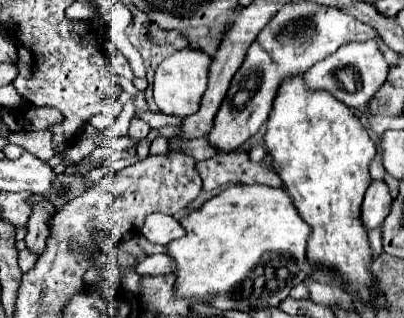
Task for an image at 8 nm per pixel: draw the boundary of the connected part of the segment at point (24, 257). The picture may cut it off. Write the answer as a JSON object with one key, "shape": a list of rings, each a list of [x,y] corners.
{"shape":[[[23,249],[23,251],[19,253],[19,267],[21,267],[21,271],[27,273],[27,271],[35,265],[37,259],[39,259],[39,257],[37,257],[35,253],[31,253],[29,249]]]}

